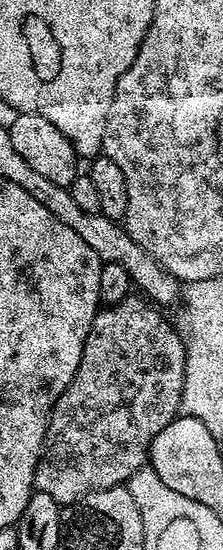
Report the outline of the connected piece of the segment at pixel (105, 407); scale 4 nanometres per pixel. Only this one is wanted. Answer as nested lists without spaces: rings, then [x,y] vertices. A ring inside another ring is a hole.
[[[128,295],[115,305],[100,308],[99,312],[95,314],[93,323],[89,327],[89,335],[83,344],[81,363],[71,382],[65,386],[62,393],[56,396],[55,404],[51,407],[51,416],[47,418],[47,439],[35,468],[35,489],[45,495],[53,495],[53,499],[60,507],[72,505],[74,501],[79,501],[87,493],[130,482],[135,472],[148,464],[149,453],[145,446],[166,428],[169,422],[175,420],[181,407],[183,392],[183,347],[172,322],[170,325],[158,312],[162,313],[154,304],[144,300],[142,296]]]

